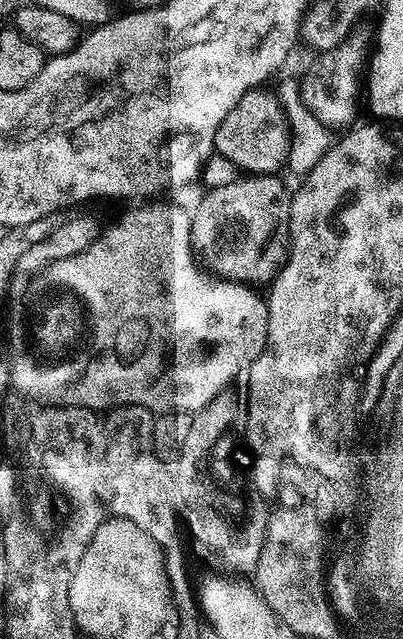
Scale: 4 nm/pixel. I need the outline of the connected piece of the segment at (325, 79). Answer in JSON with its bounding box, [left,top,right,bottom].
[298,27,370,126]

